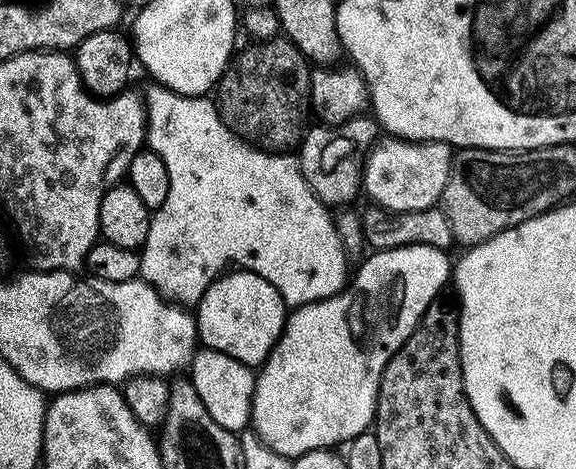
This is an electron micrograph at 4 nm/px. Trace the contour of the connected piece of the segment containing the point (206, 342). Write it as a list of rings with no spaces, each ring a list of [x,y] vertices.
[[[240,268],[214,279],[196,303],[194,315],[199,341],[205,349],[224,352],[246,366],[256,368],[265,362],[278,342],[286,326],[288,307],[268,280]]]

